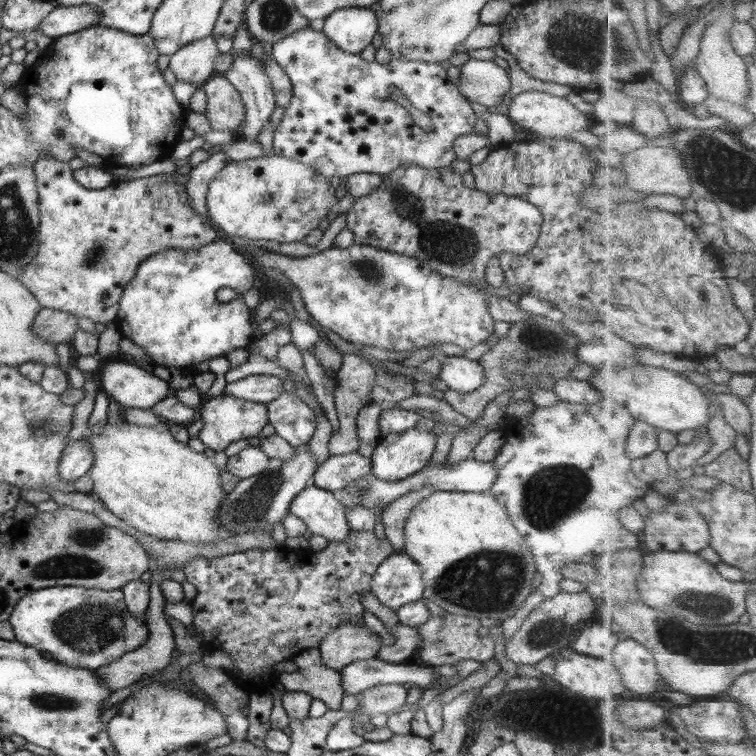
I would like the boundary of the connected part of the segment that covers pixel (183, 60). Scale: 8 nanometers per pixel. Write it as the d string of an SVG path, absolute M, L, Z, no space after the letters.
M214 36L196 40L171 55L168 68L178 79L201 87L216 74L214 62L219 55Z

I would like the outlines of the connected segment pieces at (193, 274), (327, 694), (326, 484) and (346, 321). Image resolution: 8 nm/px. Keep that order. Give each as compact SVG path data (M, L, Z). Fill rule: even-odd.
M219 236L216 242L210 242L208 246L202 246L200 250L178 250L178 248L170 248L170 250L164 250L164 252L156 252L151 257L145 258L136 269L134 278L125 286L125 290L119 300L119 309L117 312L116 323L120 332L123 334L123 338L128 338L134 344L138 344L140 348L146 351L148 356L151 356L158 364L166 364L168 366L175 366L184 372L184 374L191 374L192 376L198 374L198 371L194 368L195 364L204 362L204 360L210 360L216 358L216 356L226 356L228 352L236 350L237 348L247 348L255 339L253 335L251 323L251 309L244 303L243 294L248 292L250 288L253 288L254 282L254 267L252 264L244 258L240 252L235 250L234 244L227 241L223 236ZM222 287L232 288L237 292L237 297L228 302L220 302L216 298L216 292Z
M318 649L302 651L292 658L298 670L295 672L283 672L278 674L278 681L285 686L286 691L302 691L312 698L319 698L328 708L338 710L341 708L342 698L345 696L341 685L341 671L328 668L322 660L321 652Z
M358 453L332 455L326 462L317 466L313 486L335 494L370 474L372 474L371 457L364 457Z
M354 243L348 248L330 248L330 250L324 250L318 254L308 255L304 257L290 257L288 255L277 254L272 251L259 250L258 252L252 252L255 259L264 267L270 267L271 269L281 270L286 276L292 281L293 286L296 286L300 290L302 300L304 301L305 308L309 312L312 318L320 324L323 328L332 330L336 334L339 334L344 340L353 343L354 345L364 346L377 346L378 348L385 348L386 350L396 351L414 351L415 349L425 348L426 346L435 345L436 343L450 343L468 350L474 348L478 343L485 342L488 338L493 338L494 332L494 318L489 313L487 298L494 294L496 297L504 297L510 295L512 290L508 287L493 287L488 285L485 289L475 289L470 283L457 281L452 277L445 277L444 275L438 274L428 264L424 264L416 258L410 258L404 256L404 254L396 254L388 250L378 250L372 246L358 245Z

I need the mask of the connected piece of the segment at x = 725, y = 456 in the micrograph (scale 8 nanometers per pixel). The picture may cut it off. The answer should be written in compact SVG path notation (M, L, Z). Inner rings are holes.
M737 446L722 453L715 461L705 466L708 478L716 478L734 484L744 492L755 492L751 462L742 457Z

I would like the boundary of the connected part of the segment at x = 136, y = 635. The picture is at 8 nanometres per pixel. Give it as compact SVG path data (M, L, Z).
M52 586L24 595L8 617L16 640L50 654L57 661L91 671L136 650L149 637L149 630L129 610L121 590L96 590L82 586Z

